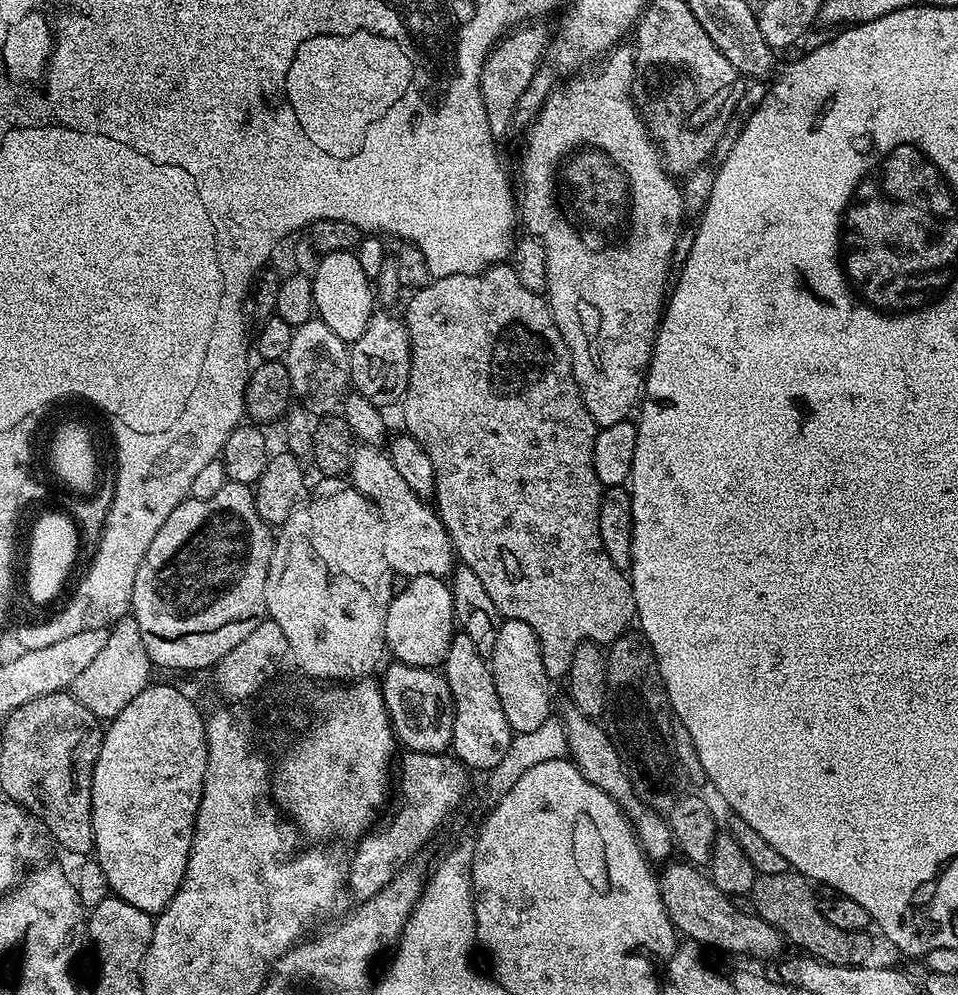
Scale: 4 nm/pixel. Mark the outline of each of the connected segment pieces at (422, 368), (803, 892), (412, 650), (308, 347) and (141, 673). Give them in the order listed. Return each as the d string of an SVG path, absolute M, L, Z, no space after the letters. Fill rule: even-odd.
M501 262L474 275L448 275L437 277L434 280L434 288L436 288L436 290L438 290L438 288L444 288L444 290L446 290L446 294L436 294L436 290L434 290L434 294L424 294L424 298L440 298L440 302L446 302L446 304L442 304L442 306L446 306L448 310L438 312L440 316L444 316L444 314L446 314L446 322L440 322L440 324L444 324L444 328L446 328L446 330L444 330L444 332L446 332L446 334L444 334L444 348L446 348L446 350L444 350L444 356L442 356L442 358L420 358L420 360L418 360L418 364L416 364L416 370L410 370L408 386L400 406L404 416L404 424L406 426L405 431L407 432L407 435L414 437L422 448L426 450L426 454L430 457L430 462L434 462L434 474L436 475L434 508L436 512L439 513L440 520L444 523L445 530L448 531L449 538L452 540L452 547L455 549L455 555L458 557L459 563L468 567L478 576L479 581L482 582L486 588L487 594L489 594L490 599L494 602L494 606L497 607L497 610L500 611L500 615L503 619L526 622L526 626L530 626L534 630L534 634L538 638L540 649L542 650L542 662L546 666L546 674L548 675L549 680L556 682L559 681L559 676L560 679L567 677L568 671L570 670L570 662L574 658L574 650L579 646L579 644L585 642L591 642L601 646L613 644L619 636L622 636L625 632L629 631L631 624L628 623L633 623L633 621L636 620L636 603L634 602L634 594L632 593L632 581L626 575L625 569L614 566L614 562L610 562L610 554L606 554L606 550L602 546L602 534L598 534L598 510L600 509L600 497L602 495L602 485L599 482L598 474L595 473L594 468L594 444L598 426L592 421L590 414L586 410L584 399L580 393L580 388L576 384L576 379L574 378L572 355L566 346L566 342L562 338L562 334L558 330L558 326L554 322L552 311L548 309L547 299L545 299L541 293L526 290L526 286L522 286L522 282L518 278L518 274L511 266L507 263ZM474 298L480 298L480 318L478 318L478 320L482 320L482 322L480 322L482 326L476 326L476 330L466 326L466 328L464 328L464 332L462 332L462 330L460 330L460 328L462 328L462 326L460 326L460 316L462 316L462 314L468 314L468 312L470 312L470 316L472 316L472 312L478 316L478 300L474 300Z
M789 870L782 874L757 875L750 895L756 907L756 915L777 928L781 937L796 947L793 949L815 956L825 964L863 965L872 948L871 935L868 932L847 932L838 930L838 926L830 926L830 922L822 918L820 900L815 890L817 891L810 881L799 872Z
M413 576L406 590L393 595L386 614L384 643L401 664L436 668L443 665L450 650L456 623L451 587L438 576Z
M318 318L293 329L284 367L289 371L293 395L310 416L322 418L333 415L341 407L351 385L349 360L347 343Z
M130 614L118 620L110 629L101 653L78 674L71 692L99 720L111 720L126 708L151 681L152 663L137 620Z

